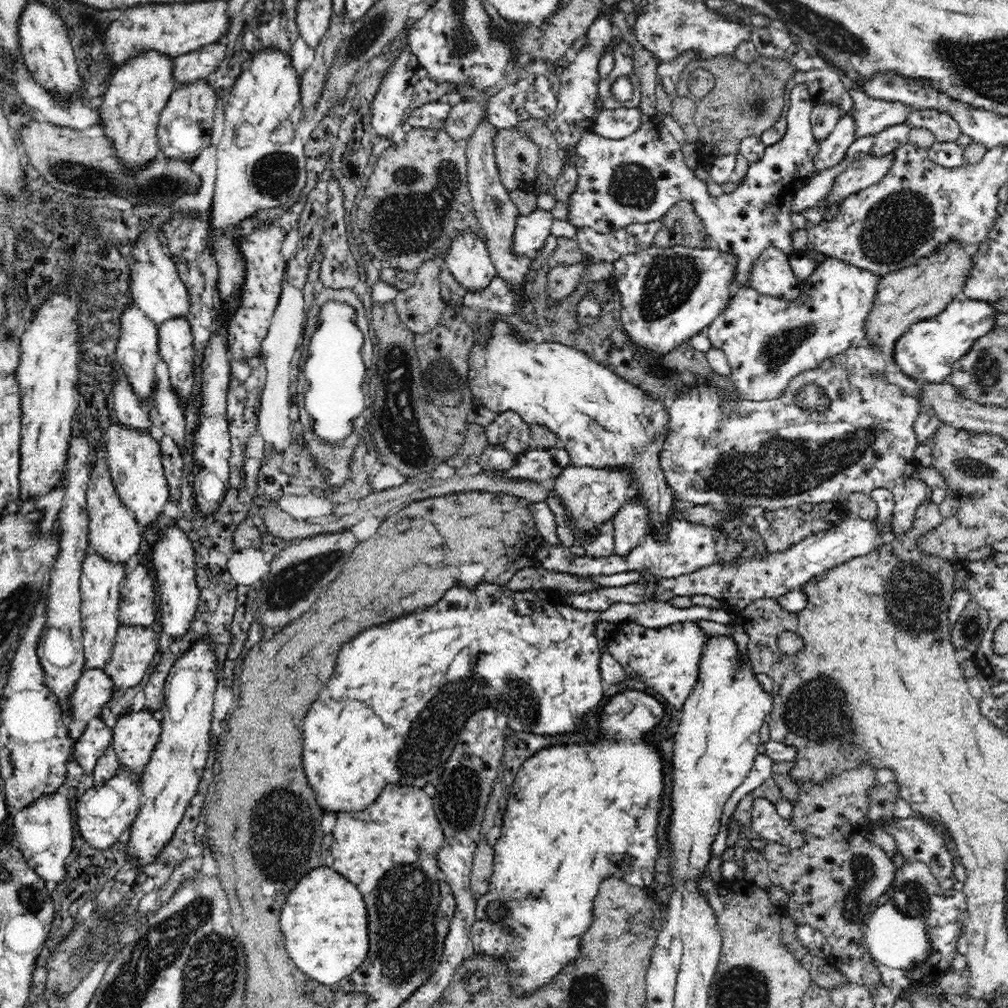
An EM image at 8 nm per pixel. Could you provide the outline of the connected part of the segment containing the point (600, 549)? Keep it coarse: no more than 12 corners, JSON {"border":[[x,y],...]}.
{"border":[[612,519],[583,532],[581,552],[600,558],[614,553]]}

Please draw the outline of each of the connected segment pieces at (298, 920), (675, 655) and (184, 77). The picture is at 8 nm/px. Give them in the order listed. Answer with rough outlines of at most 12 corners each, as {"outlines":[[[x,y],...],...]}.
{"outlines":[[[310,870],[280,916],[286,950],[332,986],[368,954],[360,890]],[[696,620],[618,625],[606,654],[683,707],[709,636]],[[214,43],[172,59],[176,85],[215,72],[227,45]]]}

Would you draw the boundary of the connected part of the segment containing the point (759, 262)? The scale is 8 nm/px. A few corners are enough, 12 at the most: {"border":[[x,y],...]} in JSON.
{"border":[[770,243],[751,264],[747,284],[794,300],[800,280],[789,255]]}

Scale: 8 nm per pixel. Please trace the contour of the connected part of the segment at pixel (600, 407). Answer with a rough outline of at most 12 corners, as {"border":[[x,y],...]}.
{"border":[[503,316],[470,350],[476,406],[514,410],[574,466],[630,466],[662,530],[680,506],[641,387]]}

